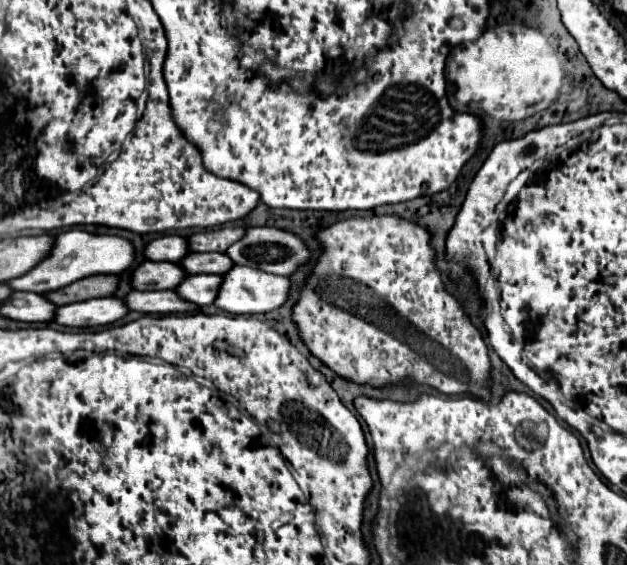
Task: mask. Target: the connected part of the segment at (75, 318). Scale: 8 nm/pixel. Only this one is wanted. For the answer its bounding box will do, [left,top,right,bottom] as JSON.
[53,298,127,328]

